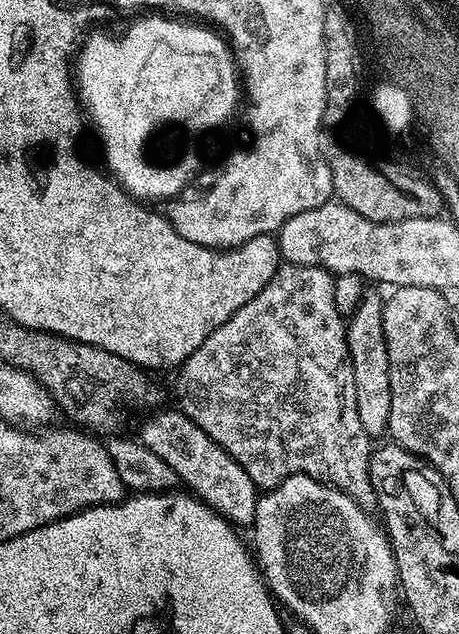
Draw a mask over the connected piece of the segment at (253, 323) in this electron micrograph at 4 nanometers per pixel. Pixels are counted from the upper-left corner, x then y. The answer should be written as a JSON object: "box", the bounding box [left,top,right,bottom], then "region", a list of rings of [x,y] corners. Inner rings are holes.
{"box":[178,263,377,509],"region":[[[284,263],[266,281],[262,293],[250,297],[242,309],[238,309],[226,324],[219,326],[191,354],[184,364],[181,364],[178,374],[178,403],[179,410],[190,417],[212,440],[218,441],[220,445],[231,456],[242,465],[242,469],[250,475],[252,482],[260,489],[271,489],[277,487],[286,477],[291,475],[309,475],[311,479],[317,479],[320,483],[327,483],[330,487],[337,487],[342,493],[346,493],[358,506],[372,509],[377,506],[376,490],[370,481],[370,461],[374,450],[374,443],[362,429],[362,421],[358,421],[358,401],[354,393],[354,373],[352,362],[348,359],[348,328],[346,319],[335,305],[335,283],[336,280],[331,271],[321,267],[307,267],[306,265],[294,265]]]}

